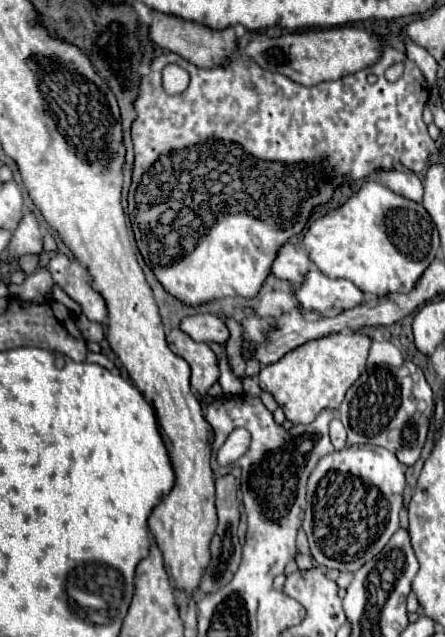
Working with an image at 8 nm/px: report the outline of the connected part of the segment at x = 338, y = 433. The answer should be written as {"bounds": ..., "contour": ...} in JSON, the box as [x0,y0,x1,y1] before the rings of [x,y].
{"bounds":[329,418,347,450],"contour":[[[339,418],[331,420],[331,424],[329,424],[329,436],[331,436],[331,442],[333,442],[335,450],[343,450],[345,448],[347,434],[345,434],[345,428],[343,428],[343,424],[341,424]]]}

